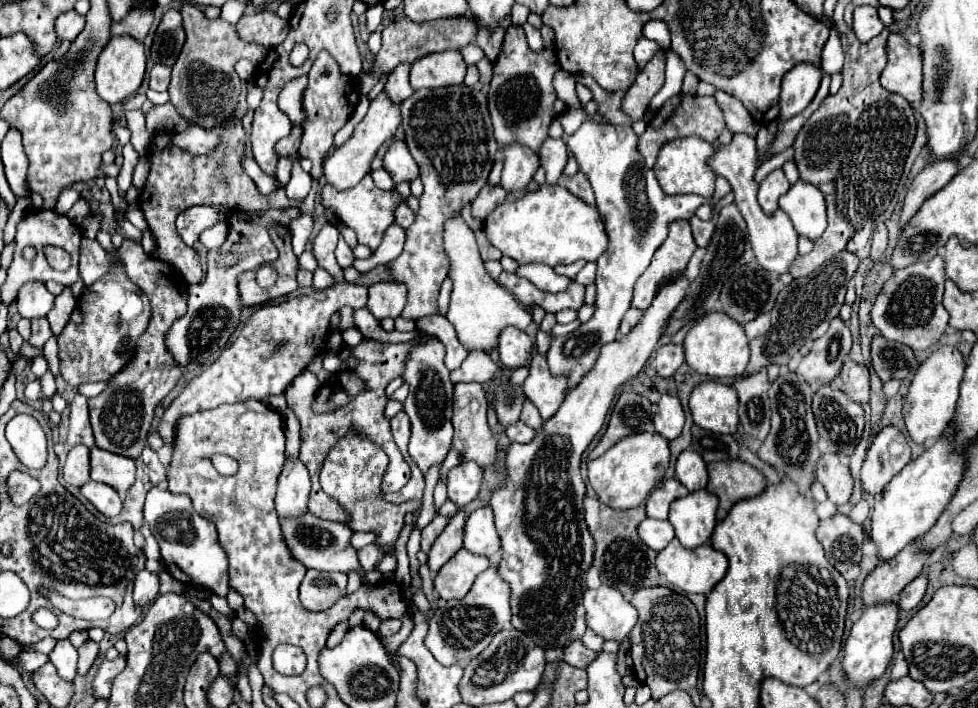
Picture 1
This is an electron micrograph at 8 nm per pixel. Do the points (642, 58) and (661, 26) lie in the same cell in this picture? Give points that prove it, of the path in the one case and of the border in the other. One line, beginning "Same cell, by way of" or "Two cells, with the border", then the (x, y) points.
Two cells, with the border (642, 36), (647, 37), (647, 39), (652, 39), (653, 41), (656, 41), (660, 45), (660, 48)

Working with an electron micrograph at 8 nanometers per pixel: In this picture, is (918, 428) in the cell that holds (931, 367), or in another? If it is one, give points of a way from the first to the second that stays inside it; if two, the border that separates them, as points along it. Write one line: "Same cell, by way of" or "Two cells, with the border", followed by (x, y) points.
Same cell, by way of (914, 426)

